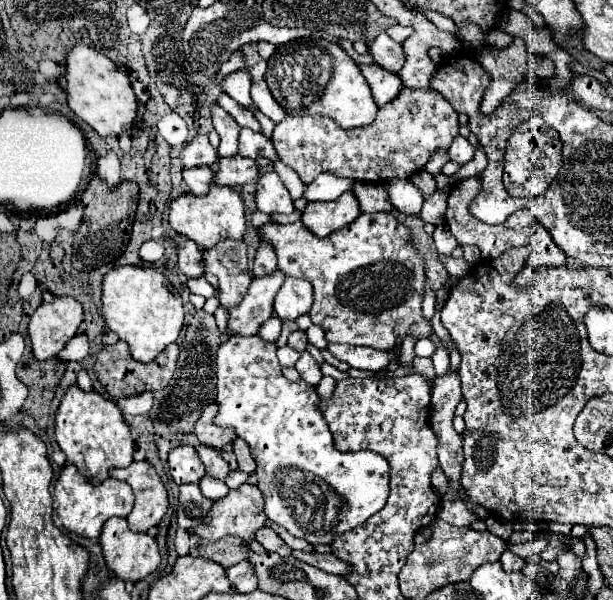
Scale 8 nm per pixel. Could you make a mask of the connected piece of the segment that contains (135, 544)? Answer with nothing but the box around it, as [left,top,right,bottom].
[100,518,160,582]

